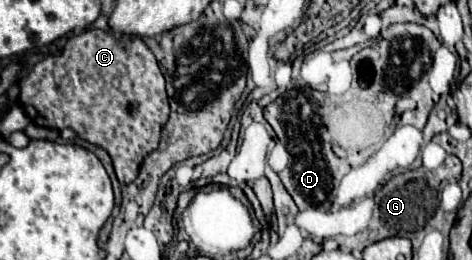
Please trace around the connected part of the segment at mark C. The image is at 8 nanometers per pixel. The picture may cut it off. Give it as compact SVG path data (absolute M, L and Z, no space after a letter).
M87 30L79 36L69 38L61 56L49 56L37 62L19 80L19 84L19 104L25 110L27 118L31 118L37 126L45 128L73 128L79 134L79 138L95 136L95 140L99 140L99 146L109 152L115 166L115 174L121 184L129 184L135 180L143 156L157 148L161 126L169 118L169 102L165 94L163 72L159 70L159 64L151 50L139 38L115 36L103 30Z

